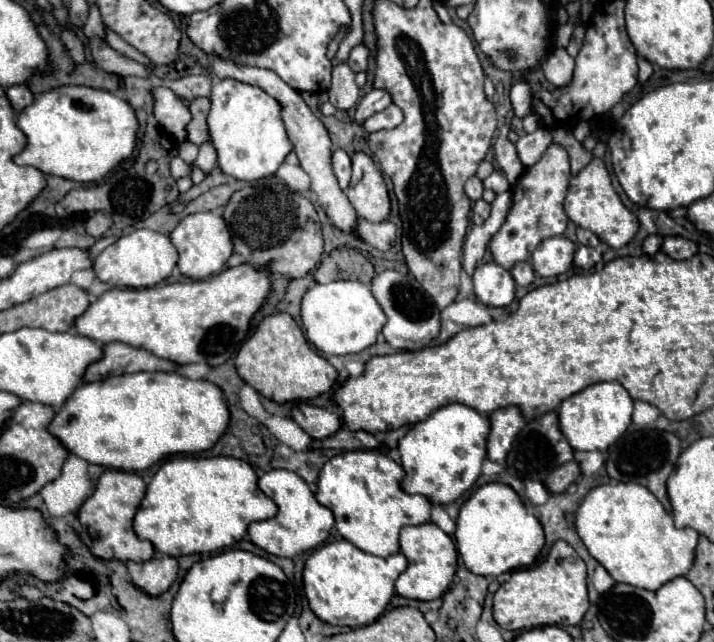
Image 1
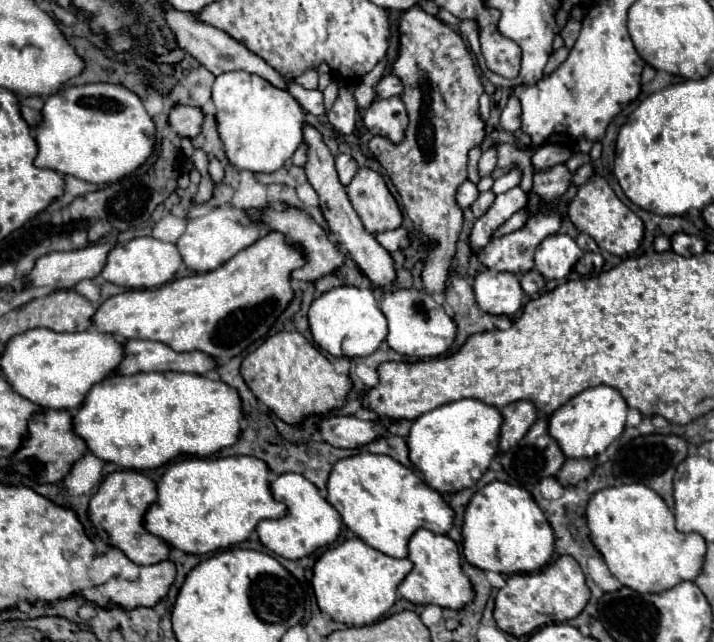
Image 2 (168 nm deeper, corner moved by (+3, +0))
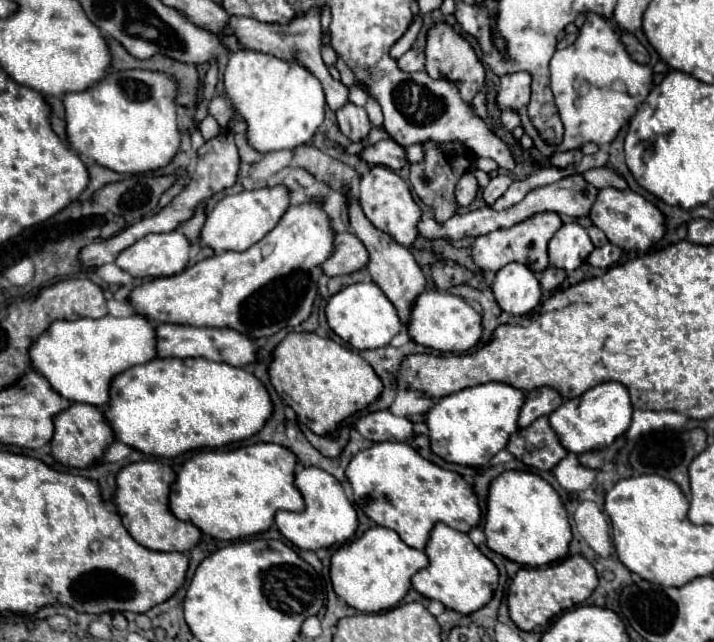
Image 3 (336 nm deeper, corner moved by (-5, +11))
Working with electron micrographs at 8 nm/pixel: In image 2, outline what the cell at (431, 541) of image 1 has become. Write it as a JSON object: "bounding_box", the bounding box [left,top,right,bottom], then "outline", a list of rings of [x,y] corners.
{"bounding_box":[398,528,474,608],"outline":[[[420,528],[412,534],[408,542],[408,558],[414,564],[410,574],[398,586],[398,594],[414,604],[438,604],[442,608],[462,608],[474,592],[470,592],[470,580],[462,572],[460,552],[454,540],[446,534],[436,534]]]}

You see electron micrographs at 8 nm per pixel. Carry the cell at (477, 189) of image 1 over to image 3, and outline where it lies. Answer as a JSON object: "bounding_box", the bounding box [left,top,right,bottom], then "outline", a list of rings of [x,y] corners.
{"bounding_box":[454,173,478,207],"outline":[[[464,173],[460,177],[460,181],[456,183],[456,189],[454,189],[458,207],[468,207],[474,201],[476,193],[478,193],[478,181],[476,181],[476,177],[472,173]]]}

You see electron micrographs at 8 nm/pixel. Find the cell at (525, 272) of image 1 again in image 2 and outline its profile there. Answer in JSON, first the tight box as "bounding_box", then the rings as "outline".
{"bounding_box":[520,270,544,294],"outline":[[[530,270],[520,276],[520,286],[526,294],[536,294],[544,288],[544,278],[536,270]]]}

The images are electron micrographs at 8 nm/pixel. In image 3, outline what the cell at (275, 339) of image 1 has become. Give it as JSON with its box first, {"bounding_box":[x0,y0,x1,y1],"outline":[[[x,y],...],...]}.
{"bounding_box":[270,333,384,435],"outline":[[[290,333],[274,351],[270,379],[276,393],[316,435],[336,435],[348,417],[366,409],[384,389],[380,377],[356,351],[316,333]]]}

